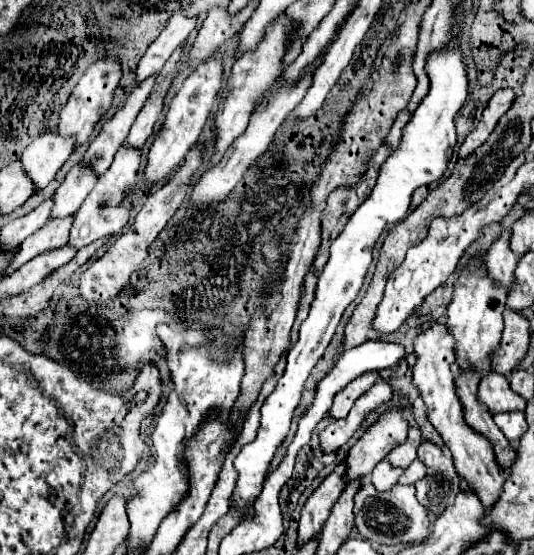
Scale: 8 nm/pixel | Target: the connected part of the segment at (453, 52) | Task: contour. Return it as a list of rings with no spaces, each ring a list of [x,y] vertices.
[[[447,46],[445,50],[433,50],[427,56],[425,72],[429,76],[429,94],[421,100],[419,108],[411,116],[409,124],[403,130],[403,138],[399,148],[385,160],[385,164],[379,170],[377,184],[371,192],[371,196],[357,208],[357,212],[349,218],[345,230],[339,234],[337,240],[331,244],[331,258],[325,264],[319,282],[315,300],[311,304],[309,316],[299,328],[299,340],[287,354],[287,368],[283,376],[277,382],[277,388],[271,392],[271,396],[261,406],[261,426],[257,432],[257,438],[251,444],[245,444],[235,458],[235,470],[239,474],[231,506],[241,514],[241,520],[253,520],[255,514],[255,500],[259,498],[259,492],[263,488],[263,482],[269,472],[269,464],[277,452],[277,448],[285,442],[295,406],[299,406],[305,382],[317,364],[317,360],[327,350],[335,328],[345,312],[345,308],[357,298],[363,278],[367,274],[367,268],[371,264],[371,248],[379,240],[385,226],[401,222],[411,204],[411,196],[417,188],[437,184],[451,160],[453,148],[457,144],[455,138],[455,114],[461,110],[469,96],[469,78],[467,78],[467,64],[463,58],[461,46]]]

